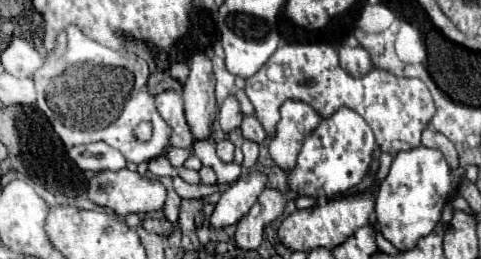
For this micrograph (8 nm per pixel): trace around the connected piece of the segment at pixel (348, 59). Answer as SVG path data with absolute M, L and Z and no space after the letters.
M343 45L339 49L339 59L341 59L341 67L345 67L345 71L349 71L349 75L353 75L353 77L367 75L373 69L369 53L363 47Z

